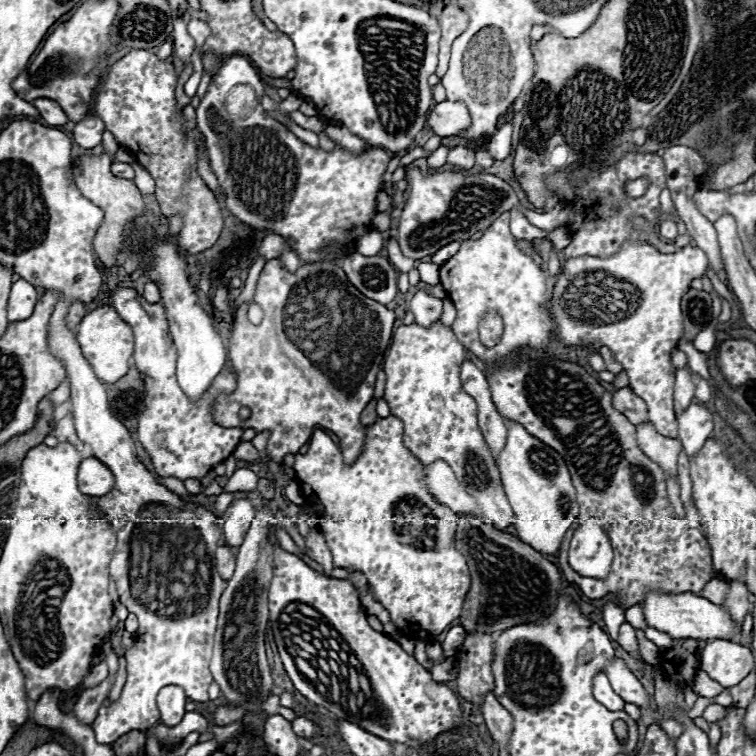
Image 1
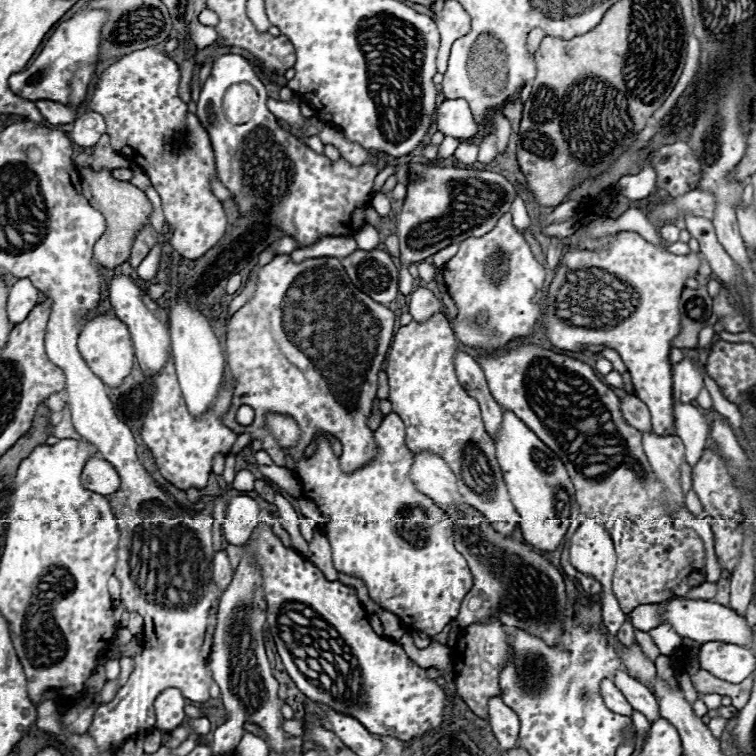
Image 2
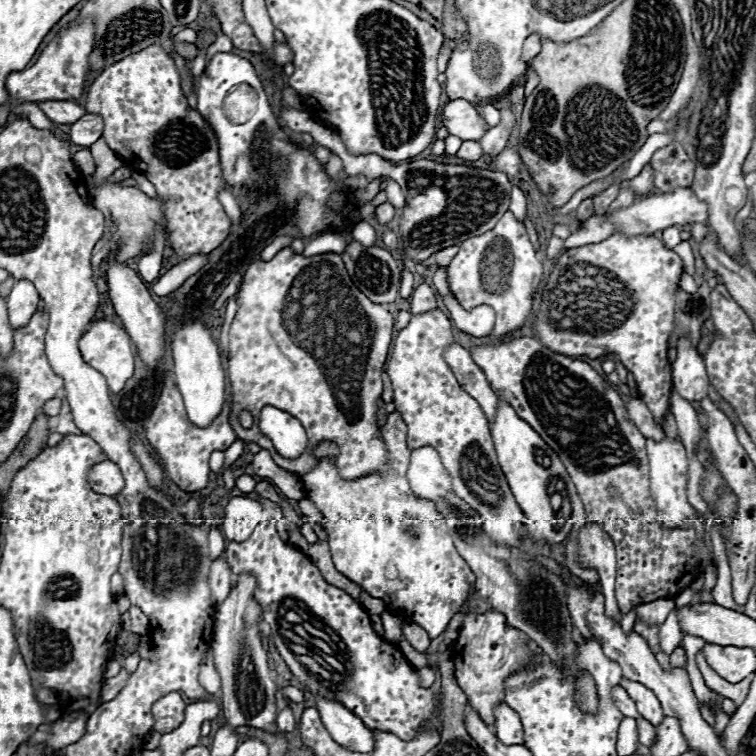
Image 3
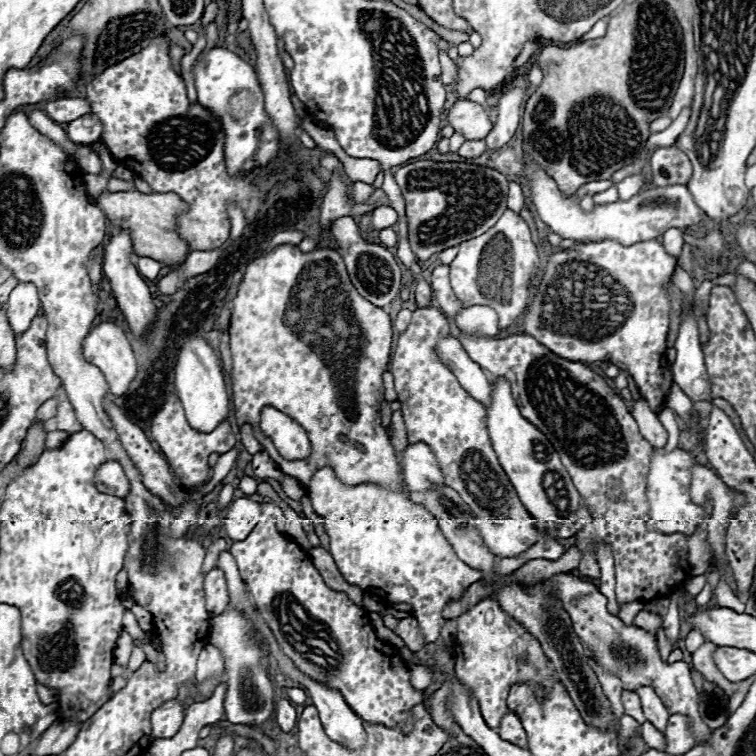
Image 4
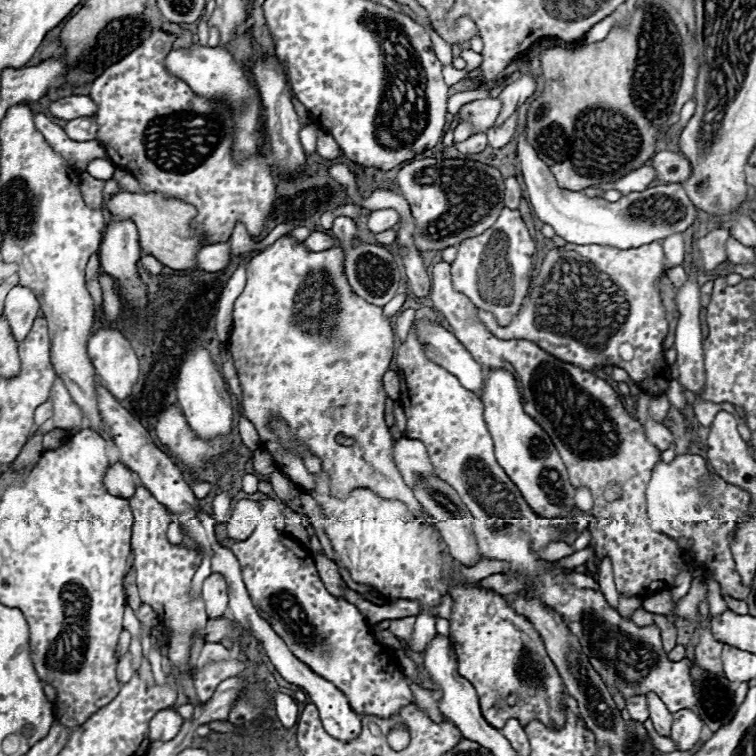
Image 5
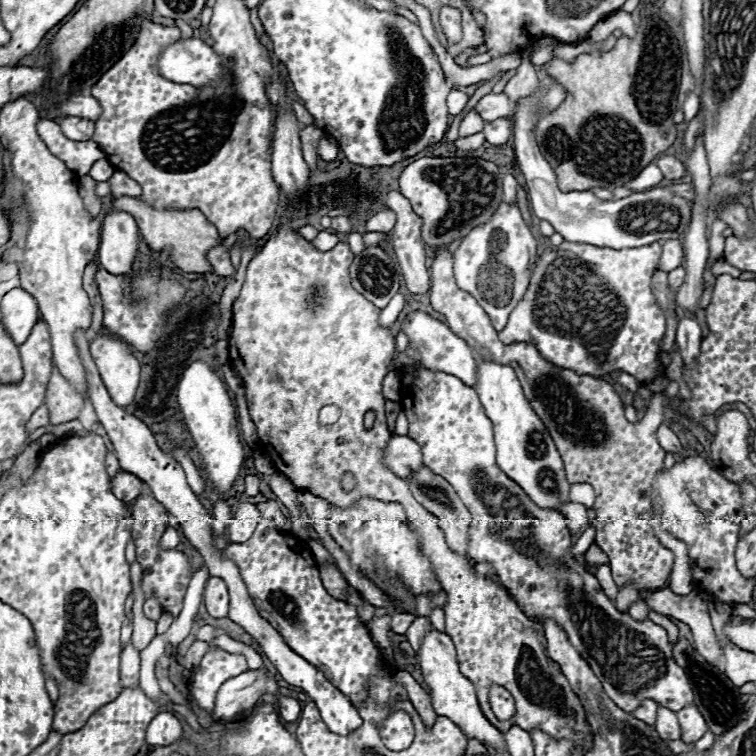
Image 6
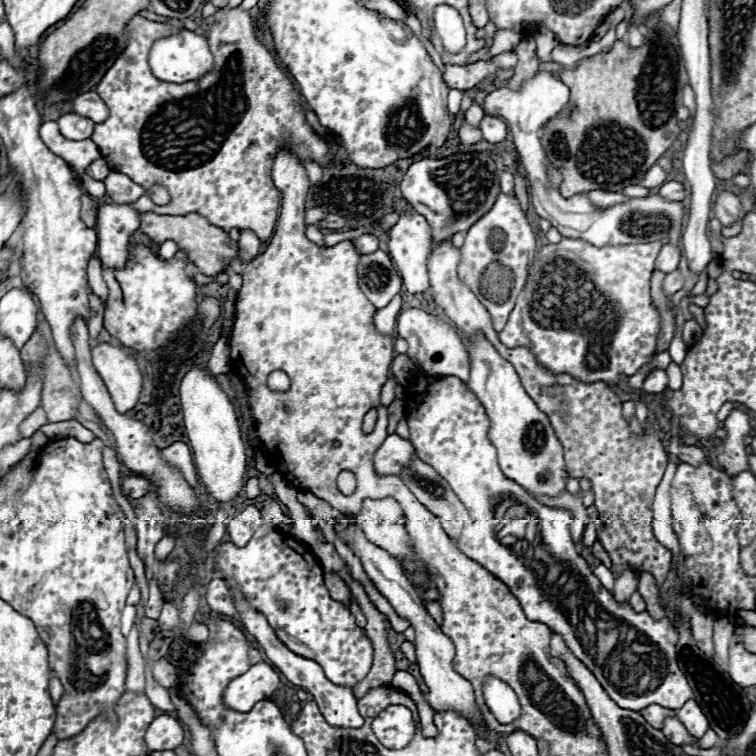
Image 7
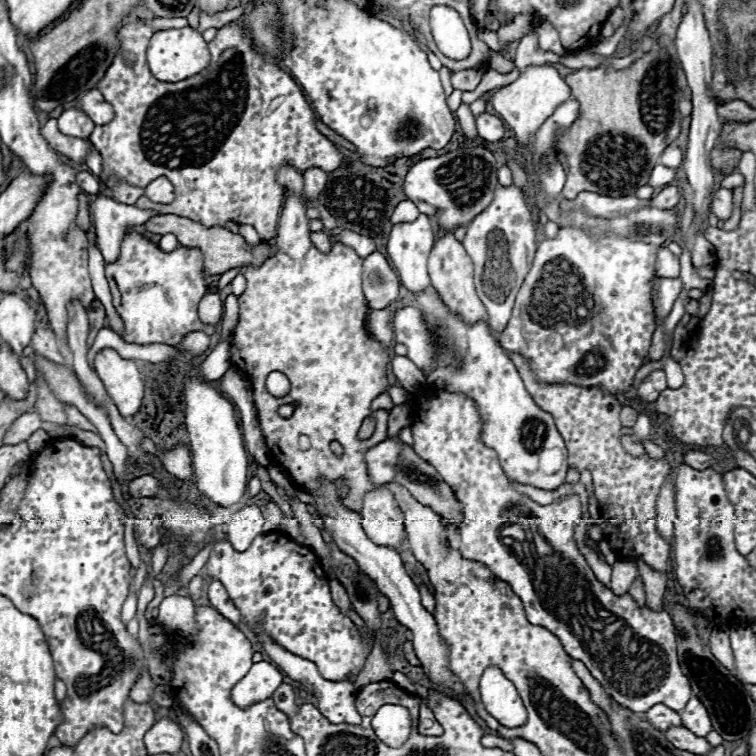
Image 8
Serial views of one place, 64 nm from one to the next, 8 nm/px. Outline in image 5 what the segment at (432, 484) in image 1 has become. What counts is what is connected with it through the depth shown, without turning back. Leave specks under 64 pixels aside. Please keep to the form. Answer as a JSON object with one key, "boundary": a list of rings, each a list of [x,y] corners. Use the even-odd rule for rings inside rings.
{"boundary":[[[406,436],[396,438],[392,456],[394,456],[396,468],[400,470],[408,486],[416,486],[416,482],[420,482],[420,476],[424,474],[434,474],[432,464],[428,462],[424,444],[420,440],[410,440]]]}

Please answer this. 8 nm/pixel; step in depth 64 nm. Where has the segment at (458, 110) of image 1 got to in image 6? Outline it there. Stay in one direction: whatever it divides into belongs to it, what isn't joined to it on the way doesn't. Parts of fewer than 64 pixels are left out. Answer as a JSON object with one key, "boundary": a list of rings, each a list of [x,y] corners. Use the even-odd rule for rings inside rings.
{"boundary":[[[558,82],[538,84],[538,88],[516,102],[512,102],[504,92],[500,94],[486,94],[474,106],[484,122],[492,122],[494,118],[510,118],[512,120],[512,134],[516,144],[516,160],[526,178],[528,196],[532,202],[532,212],[540,220],[548,220],[558,234],[564,236],[568,242],[582,242],[600,248],[628,248],[628,246],[644,246],[648,242],[658,240],[674,240],[684,234],[690,222],[692,206],[686,198],[674,196],[666,188],[650,188],[614,202],[602,202],[592,192],[560,192],[556,184],[556,174],[540,154],[540,148],[534,138],[534,126],[542,114],[556,110],[566,100],[566,90]]]}

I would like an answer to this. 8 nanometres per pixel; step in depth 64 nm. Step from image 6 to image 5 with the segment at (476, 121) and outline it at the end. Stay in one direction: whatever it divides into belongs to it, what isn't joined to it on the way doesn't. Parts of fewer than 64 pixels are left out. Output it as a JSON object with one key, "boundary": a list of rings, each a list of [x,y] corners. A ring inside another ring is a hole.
{"boundary":[[[462,122],[462,124],[458,124],[456,130],[454,130],[454,144],[458,144],[458,142],[470,138],[472,134],[474,134],[474,128],[472,128],[470,122]]]}

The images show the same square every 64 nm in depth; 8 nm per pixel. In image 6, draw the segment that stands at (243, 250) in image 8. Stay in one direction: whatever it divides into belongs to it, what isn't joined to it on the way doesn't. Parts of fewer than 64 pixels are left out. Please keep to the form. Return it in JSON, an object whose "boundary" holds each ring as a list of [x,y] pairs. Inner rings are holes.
{"boundary":[[[118,198],[114,200],[114,208],[116,210],[128,210],[140,228],[140,234],[144,236],[144,240],[148,242],[148,246],[156,252],[162,252],[166,248],[172,248],[170,260],[174,262],[174,266],[178,266],[180,270],[186,272],[212,272],[212,264],[208,262],[206,254],[216,248],[218,244],[222,244],[222,236],[218,234],[218,230],[206,220],[204,214],[200,214],[200,210],[180,210],[180,212],[170,212],[170,210],[154,210],[150,206],[146,206],[142,200],[138,198]]]}

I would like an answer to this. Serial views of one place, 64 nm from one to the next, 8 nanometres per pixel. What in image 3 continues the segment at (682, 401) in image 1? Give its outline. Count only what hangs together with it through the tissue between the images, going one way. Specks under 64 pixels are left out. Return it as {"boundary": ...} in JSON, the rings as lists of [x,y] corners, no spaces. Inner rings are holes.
{"boundary":[[[682,336],[678,340],[678,358],[672,362],[672,382],[682,398],[690,402],[698,402],[708,396],[708,374],[704,368],[704,360],[692,344],[690,336]]]}

